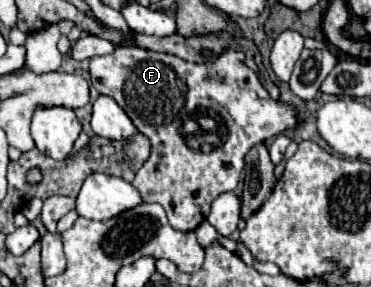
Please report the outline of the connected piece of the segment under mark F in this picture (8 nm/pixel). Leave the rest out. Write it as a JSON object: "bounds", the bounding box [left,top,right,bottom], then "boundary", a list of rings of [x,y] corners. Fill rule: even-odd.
{"bounds":[91,45,297,231],"boundary":[[[117,45],[113,53],[91,59],[91,85],[101,95],[113,97],[127,111],[139,133],[147,135],[151,141],[151,157],[137,171],[133,187],[139,191],[143,201],[163,205],[171,227],[177,231],[197,229],[207,219],[211,201],[237,187],[245,165],[245,153],[253,145],[297,125],[297,113],[291,107],[273,101],[261,87],[257,75],[243,61],[245,55],[241,51],[225,51],[215,63],[199,65],[175,55],[155,53],[131,45]]]}

